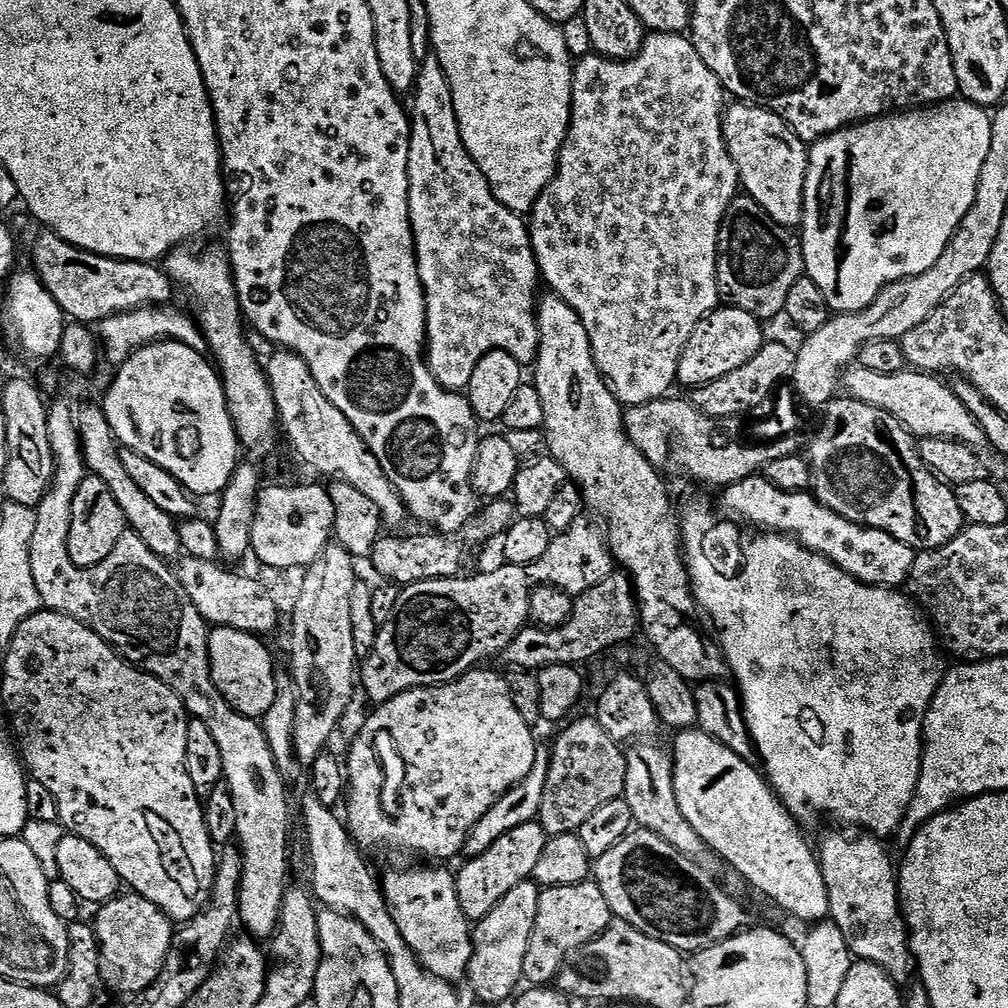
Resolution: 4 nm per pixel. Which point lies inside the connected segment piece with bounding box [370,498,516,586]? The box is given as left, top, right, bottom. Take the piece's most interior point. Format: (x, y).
(402, 560)

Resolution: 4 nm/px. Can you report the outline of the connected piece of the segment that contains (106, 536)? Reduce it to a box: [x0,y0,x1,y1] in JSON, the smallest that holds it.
[68,474,129,568]

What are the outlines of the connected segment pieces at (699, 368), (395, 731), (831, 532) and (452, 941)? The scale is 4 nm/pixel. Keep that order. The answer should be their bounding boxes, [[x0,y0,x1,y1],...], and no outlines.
[[677,306,766,390],[346,670,538,856],[723,474,916,588],[382,868,472,982]]

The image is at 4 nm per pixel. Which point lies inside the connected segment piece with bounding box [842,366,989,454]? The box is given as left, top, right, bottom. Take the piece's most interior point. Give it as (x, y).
(925, 406)

